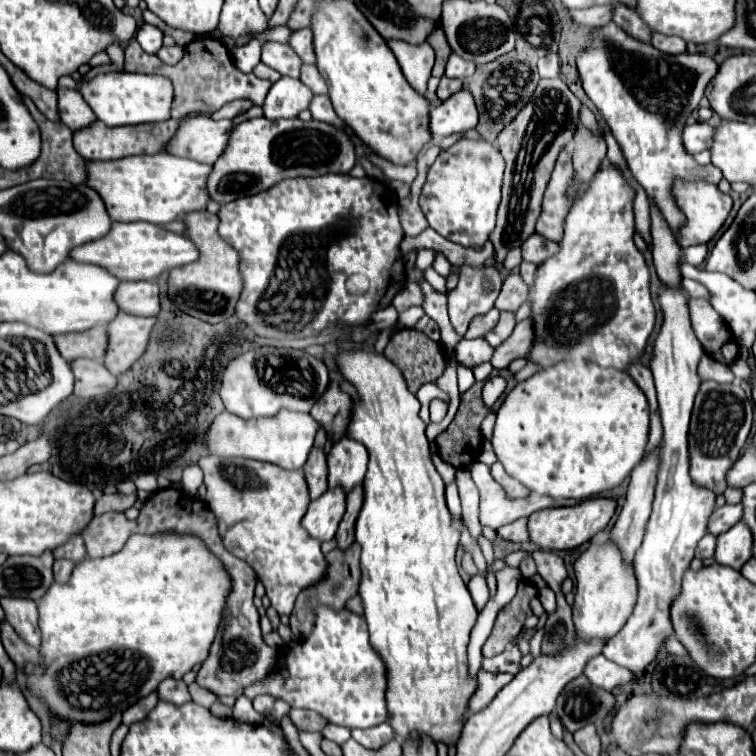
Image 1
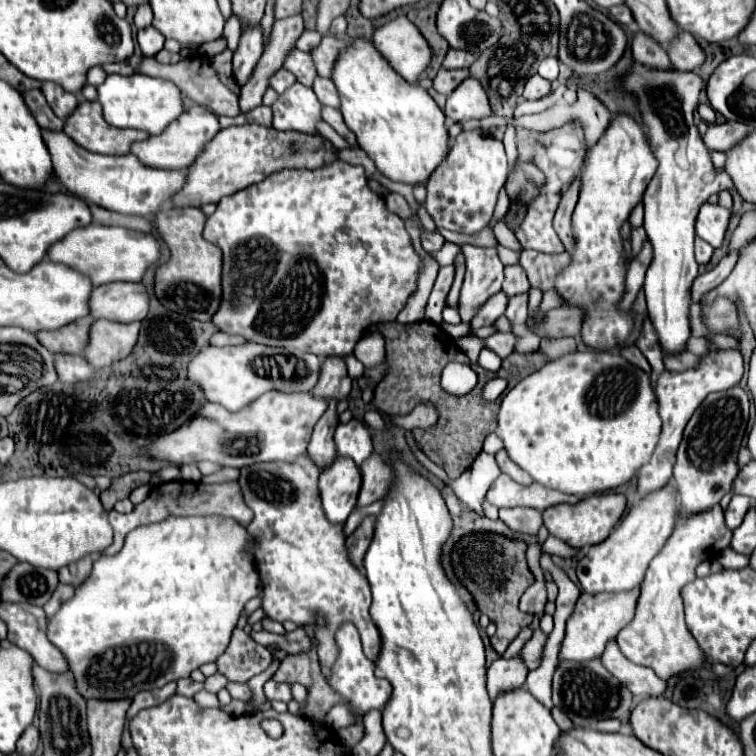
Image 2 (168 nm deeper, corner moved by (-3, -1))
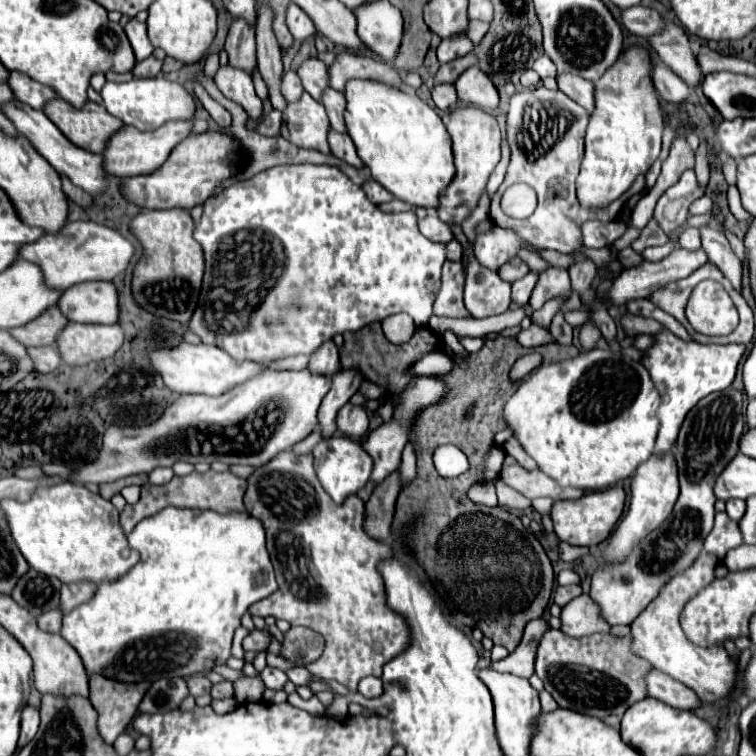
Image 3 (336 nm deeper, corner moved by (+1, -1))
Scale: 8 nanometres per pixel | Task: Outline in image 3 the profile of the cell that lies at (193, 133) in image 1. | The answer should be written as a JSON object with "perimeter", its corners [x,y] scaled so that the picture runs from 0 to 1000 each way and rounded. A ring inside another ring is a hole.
{"perimeter":[[[255,157],[250,160],[221,160],[218,165],[213,165],[205,173],[197,176],[187,176],[176,168],[165,168],[160,171],[160,176],[155,176],[155,181],[149,181],[149,187],[144,187],[144,197],[139,197],[139,224],[144,224],[147,231],[152,234],[179,234],[179,231],[197,231],[205,224],[210,224],[221,210],[224,202],[245,184],[255,176]]]}

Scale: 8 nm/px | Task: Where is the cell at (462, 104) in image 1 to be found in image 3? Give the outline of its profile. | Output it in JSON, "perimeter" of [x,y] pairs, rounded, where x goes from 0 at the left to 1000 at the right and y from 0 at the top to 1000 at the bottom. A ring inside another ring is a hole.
{"perimeter":[[[620,89],[602,107],[602,118],[604,118],[607,134],[628,139],[639,147],[652,147],[660,139],[657,118],[652,118],[652,110],[647,107],[647,102],[642,102],[642,97],[636,97],[636,91],[631,89]]]}

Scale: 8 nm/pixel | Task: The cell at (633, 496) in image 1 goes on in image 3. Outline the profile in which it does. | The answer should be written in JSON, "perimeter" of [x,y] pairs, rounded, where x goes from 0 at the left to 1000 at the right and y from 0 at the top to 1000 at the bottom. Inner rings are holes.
{"perimeter":[[[877,435],[866,443],[866,456],[853,464],[851,483],[856,485],[864,504],[869,504],[869,512],[874,517],[874,538],[872,538],[872,557],[874,567],[869,575],[866,597],[864,602],[874,604],[882,597],[888,597],[896,573],[901,567],[901,560],[906,549],[922,536],[927,525],[935,525],[938,520],[962,515],[975,493],[975,483],[983,472],[985,456],[930,456],[930,454],[909,454],[898,446],[893,446],[885,435]]]}

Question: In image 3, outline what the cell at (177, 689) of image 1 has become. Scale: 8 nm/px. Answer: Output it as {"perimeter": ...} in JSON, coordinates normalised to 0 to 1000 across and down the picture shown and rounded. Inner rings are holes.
{"perimeter":[[[255,893],[255,896],[247,898],[247,909],[250,909],[250,917],[253,917],[255,922],[263,922],[263,919],[269,919],[269,917],[276,917],[279,903],[276,903],[269,893]]]}

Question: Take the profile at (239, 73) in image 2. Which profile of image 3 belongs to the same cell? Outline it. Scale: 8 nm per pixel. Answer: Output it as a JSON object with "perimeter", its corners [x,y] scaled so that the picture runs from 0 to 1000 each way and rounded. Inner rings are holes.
{"perimeter":[[[295,86],[284,97],[284,110],[292,118],[292,123],[327,144],[327,152],[335,157],[343,157],[348,152],[348,136],[337,123],[335,104],[327,94],[308,89],[308,86]]]}

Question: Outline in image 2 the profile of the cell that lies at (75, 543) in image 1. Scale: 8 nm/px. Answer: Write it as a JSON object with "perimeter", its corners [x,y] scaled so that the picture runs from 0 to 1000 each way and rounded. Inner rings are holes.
{"perimeter":[[[112,737],[112,739],[107,739],[104,745],[97,745],[97,747],[91,747],[91,750],[83,750],[83,753],[78,755],[78,769],[86,771],[86,774],[102,776],[102,774],[107,774],[107,771],[112,769],[112,763],[118,763],[120,753],[123,753],[123,739]]]}

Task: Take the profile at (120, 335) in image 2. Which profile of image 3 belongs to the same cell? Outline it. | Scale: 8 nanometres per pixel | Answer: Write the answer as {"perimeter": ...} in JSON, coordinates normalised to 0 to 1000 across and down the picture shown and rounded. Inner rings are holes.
{"perimeter":[[[91,427],[81,440],[75,459],[89,483],[115,483],[149,472],[165,451],[160,430]]]}

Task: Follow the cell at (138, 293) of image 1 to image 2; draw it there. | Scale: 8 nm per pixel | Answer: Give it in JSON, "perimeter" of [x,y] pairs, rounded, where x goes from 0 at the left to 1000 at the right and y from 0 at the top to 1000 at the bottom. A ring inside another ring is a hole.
{"perimeter":[[[142,374],[123,380],[118,390],[118,417],[160,427],[189,425],[197,414],[197,396],[187,374]]]}

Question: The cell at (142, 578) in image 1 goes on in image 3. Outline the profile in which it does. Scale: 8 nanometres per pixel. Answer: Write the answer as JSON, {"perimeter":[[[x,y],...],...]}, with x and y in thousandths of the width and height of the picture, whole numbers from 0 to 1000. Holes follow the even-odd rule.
{"perimeter":[[[218,671],[213,679],[205,679],[197,687],[189,687],[181,692],[176,705],[168,708],[168,716],[176,726],[184,726],[187,739],[179,750],[173,750],[163,763],[152,769],[134,769],[126,787],[120,795],[104,800],[102,806],[91,808],[83,816],[83,829],[81,829],[81,843],[104,864],[115,893],[136,893],[142,898],[152,898],[160,903],[187,903],[187,901],[208,901],[213,898],[226,898],[226,896],[253,896],[261,890],[274,890],[279,888],[282,880],[295,880],[303,866],[306,866],[306,845],[311,832],[319,827],[319,813],[329,806],[343,792],[351,792],[366,779],[364,761],[361,761],[361,747],[356,739],[356,731],[351,726],[351,700],[345,689],[337,684],[329,684],[327,679],[282,679],[282,676],[261,676],[261,673],[234,673],[234,671]]]}

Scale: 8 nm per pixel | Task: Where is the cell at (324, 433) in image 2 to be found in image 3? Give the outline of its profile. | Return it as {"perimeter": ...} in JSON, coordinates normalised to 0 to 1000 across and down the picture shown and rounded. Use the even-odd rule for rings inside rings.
{"perimeter":[[[456,488],[451,493],[446,493],[446,499],[440,499],[438,515],[427,525],[427,533],[419,546],[419,554],[422,554],[419,570],[427,575],[427,581],[435,581],[443,575],[443,570],[446,570],[443,552],[446,552],[448,541],[472,520],[478,504],[480,504],[480,499],[472,491],[456,491]]]}

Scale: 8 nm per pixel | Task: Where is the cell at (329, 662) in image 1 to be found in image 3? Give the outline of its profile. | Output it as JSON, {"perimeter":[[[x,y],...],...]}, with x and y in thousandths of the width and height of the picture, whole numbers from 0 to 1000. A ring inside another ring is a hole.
{"perimeter":[[[480,896],[475,901],[475,917],[480,922],[501,922],[507,917],[507,901],[499,896]]]}

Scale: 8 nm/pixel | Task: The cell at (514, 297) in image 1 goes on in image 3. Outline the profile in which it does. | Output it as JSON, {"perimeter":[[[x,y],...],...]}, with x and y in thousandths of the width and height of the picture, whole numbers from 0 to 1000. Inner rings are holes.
{"perimeter":[[[679,340],[679,343],[671,345],[657,361],[660,361],[660,366],[663,366],[665,372],[681,374],[684,369],[689,369],[689,366],[694,366],[694,364],[700,361],[700,353],[697,353],[692,345],[687,345],[684,340]]]}

